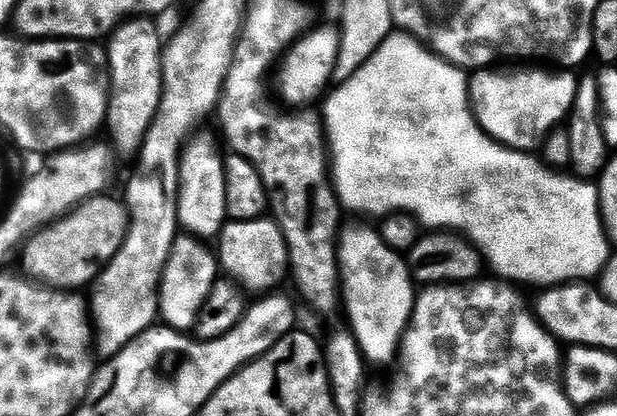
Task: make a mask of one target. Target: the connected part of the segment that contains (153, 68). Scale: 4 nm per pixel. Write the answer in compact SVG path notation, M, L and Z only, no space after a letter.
M133 16L112 31L106 42L110 69L110 93L106 130L112 133L115 153L129 160L139 155L146 132L162 100L162 38L160 30L148 16Z

